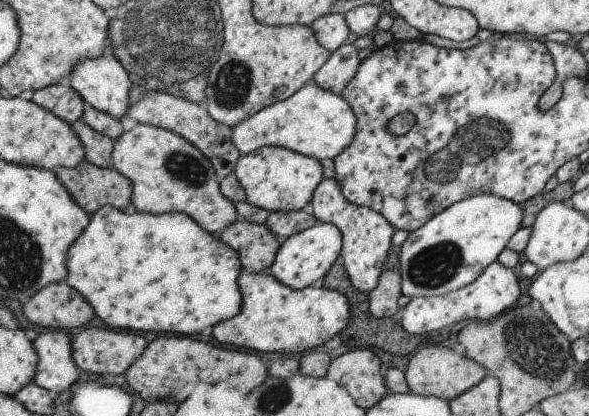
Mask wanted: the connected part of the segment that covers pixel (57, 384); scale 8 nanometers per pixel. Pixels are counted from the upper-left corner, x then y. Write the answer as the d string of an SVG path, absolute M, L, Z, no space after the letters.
M61 330L32 335L37 366L32 383L55 394L70 391L78 381L79 369L72 359L71 339Z

